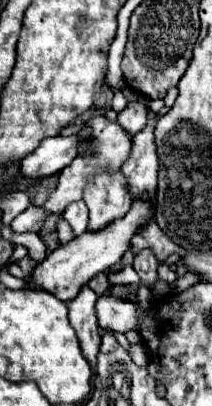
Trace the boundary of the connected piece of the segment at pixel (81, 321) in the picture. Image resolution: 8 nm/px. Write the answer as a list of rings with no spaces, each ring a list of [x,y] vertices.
[[[83,285],[77,297],[67,303],[71,327],[77,331],[83,357],[91,363],[93,377],[95,377],[95,357],[99,351],[99,325],[95,321],[95,301],[97,299],[99,299],[97,293],[91,291],[89,285]]]

